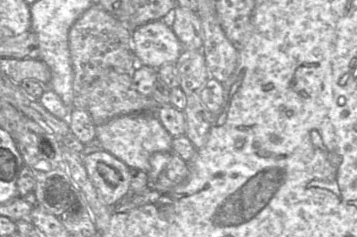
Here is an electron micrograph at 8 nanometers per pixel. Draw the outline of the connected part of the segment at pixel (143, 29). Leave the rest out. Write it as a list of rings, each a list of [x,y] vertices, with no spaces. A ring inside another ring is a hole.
[[[163,20],[148,22],[132,30],[131,43],[138,63],[155,69],[176,63],[183,51],[172,27]]]

